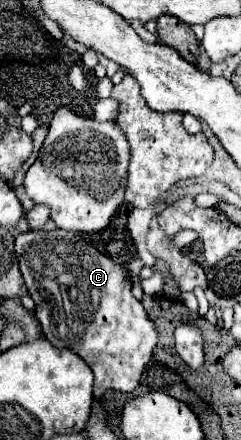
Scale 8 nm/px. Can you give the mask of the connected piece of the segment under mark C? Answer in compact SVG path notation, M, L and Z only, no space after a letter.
M26 231L16 235L16 257L20 263L22 277L26 281L28 293L36 303L36 317L42 325L44 337L58 349L72 349L80 355L94 373L94 395L100 397L106 389L134 391L138 385L146 363L158 345L158 331L154 321L148 317L146 309L138 299L132 297L132 281L128 271L102 255L96 247L86 243L76 231Z

